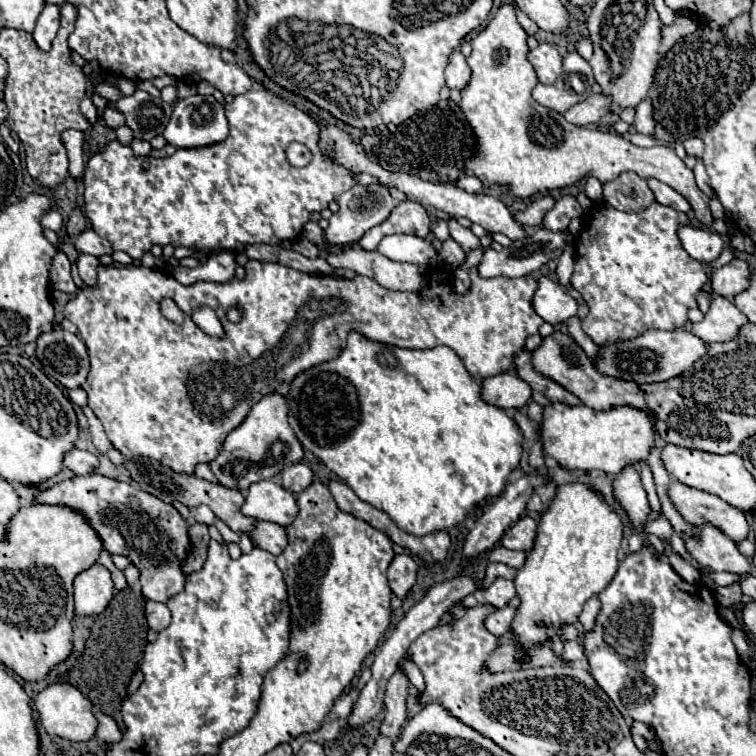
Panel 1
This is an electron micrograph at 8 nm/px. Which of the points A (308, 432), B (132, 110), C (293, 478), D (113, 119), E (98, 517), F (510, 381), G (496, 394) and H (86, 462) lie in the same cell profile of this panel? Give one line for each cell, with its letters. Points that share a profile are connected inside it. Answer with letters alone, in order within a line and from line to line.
A
B
C
D
E
F G
H

